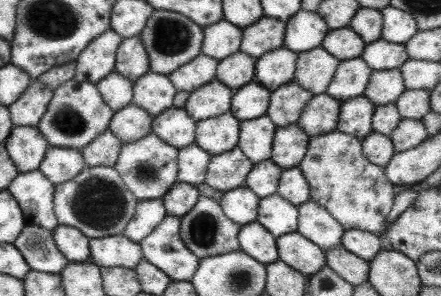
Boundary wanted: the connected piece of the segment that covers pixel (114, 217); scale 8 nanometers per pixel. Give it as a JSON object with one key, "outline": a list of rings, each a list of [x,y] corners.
{"outline":[[[85,167],[74,178],[55,185],[53,213],[58,225],[71,226],[90,240],[122,235],[127,222],[134,214],[137,201],[113,167]]]}

